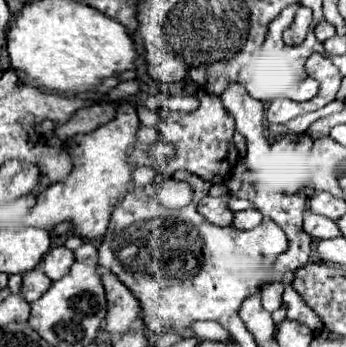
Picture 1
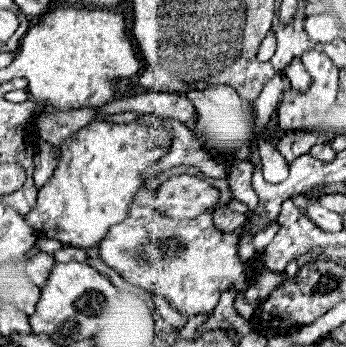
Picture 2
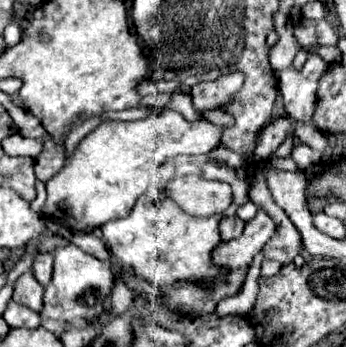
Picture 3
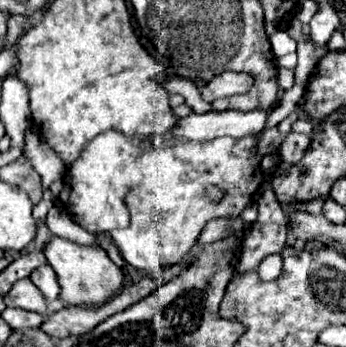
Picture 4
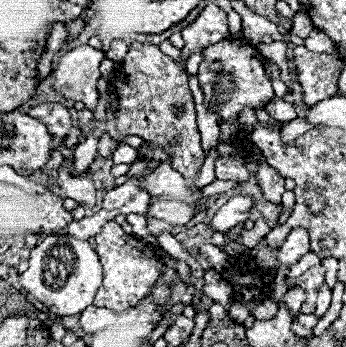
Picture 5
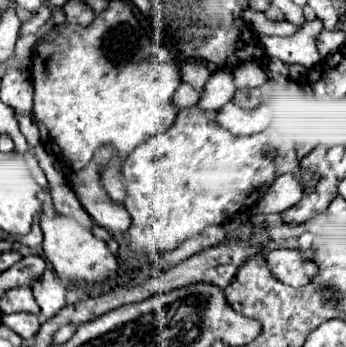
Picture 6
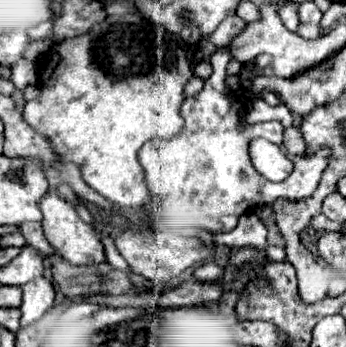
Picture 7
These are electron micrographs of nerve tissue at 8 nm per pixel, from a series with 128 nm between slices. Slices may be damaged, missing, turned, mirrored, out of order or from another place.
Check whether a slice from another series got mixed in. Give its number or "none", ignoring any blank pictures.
5

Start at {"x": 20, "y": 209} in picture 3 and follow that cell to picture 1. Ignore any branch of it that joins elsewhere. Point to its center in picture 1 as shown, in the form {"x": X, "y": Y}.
{"x": 16, "y": 252}

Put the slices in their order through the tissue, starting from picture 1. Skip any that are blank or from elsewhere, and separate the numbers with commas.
1, 2, 3, 4, 6, 7

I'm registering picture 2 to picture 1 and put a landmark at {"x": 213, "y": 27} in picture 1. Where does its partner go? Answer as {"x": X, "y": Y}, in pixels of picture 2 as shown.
{"x": 209, "y": 35}

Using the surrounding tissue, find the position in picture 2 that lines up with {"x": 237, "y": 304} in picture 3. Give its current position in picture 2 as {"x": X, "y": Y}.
{"x": 224, "y": 306}

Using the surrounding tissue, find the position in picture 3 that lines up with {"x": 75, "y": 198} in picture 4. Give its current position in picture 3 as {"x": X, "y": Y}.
{"x": 73, "y": 191}

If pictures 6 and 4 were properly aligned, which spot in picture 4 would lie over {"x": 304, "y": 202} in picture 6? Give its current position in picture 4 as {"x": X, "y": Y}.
{"x": 301, "y": 198}

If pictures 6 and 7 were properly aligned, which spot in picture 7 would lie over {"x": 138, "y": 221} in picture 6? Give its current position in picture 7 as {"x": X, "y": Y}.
{"x": 140, "y": 222}

